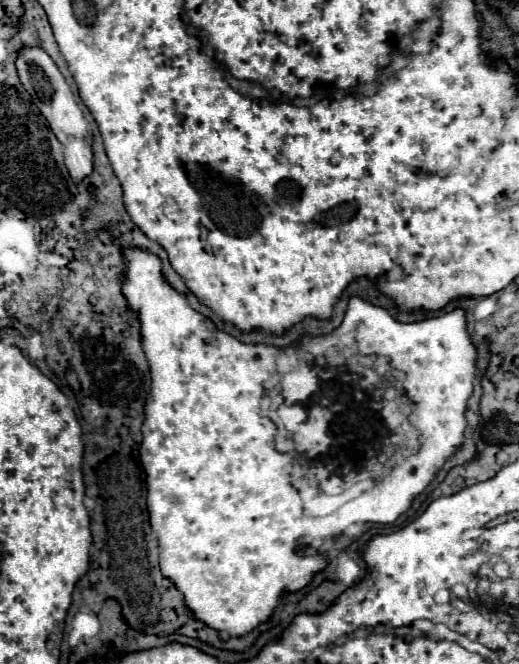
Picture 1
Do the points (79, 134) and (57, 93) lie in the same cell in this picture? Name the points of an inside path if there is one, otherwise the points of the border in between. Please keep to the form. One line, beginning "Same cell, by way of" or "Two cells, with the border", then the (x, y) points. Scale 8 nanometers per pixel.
Same cell, by way of (58, 119)

